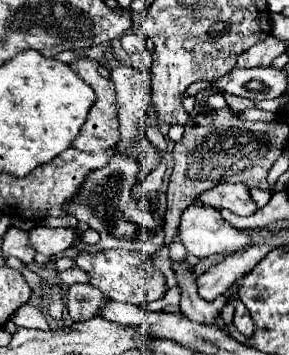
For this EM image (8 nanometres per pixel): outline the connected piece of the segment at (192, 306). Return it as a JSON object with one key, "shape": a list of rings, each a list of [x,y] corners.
{"shape":[[[172,262],[172,268],[176,270],[176,280],[178,280],[178,286],[182,288],[182,300],[180,300],[182,314],[188,320],[192,320],[192,322],[216,326],[216,320],[220,318],[222,308],[226,306],[228,300],[224,296],[218,296],[212,302],[206,302],[206,300],[198,298],[198,294],[196,294],[196,280],[192,280],[188,276],[190,264],[186,264],[186,262],[176,264],[176,262]]]}

